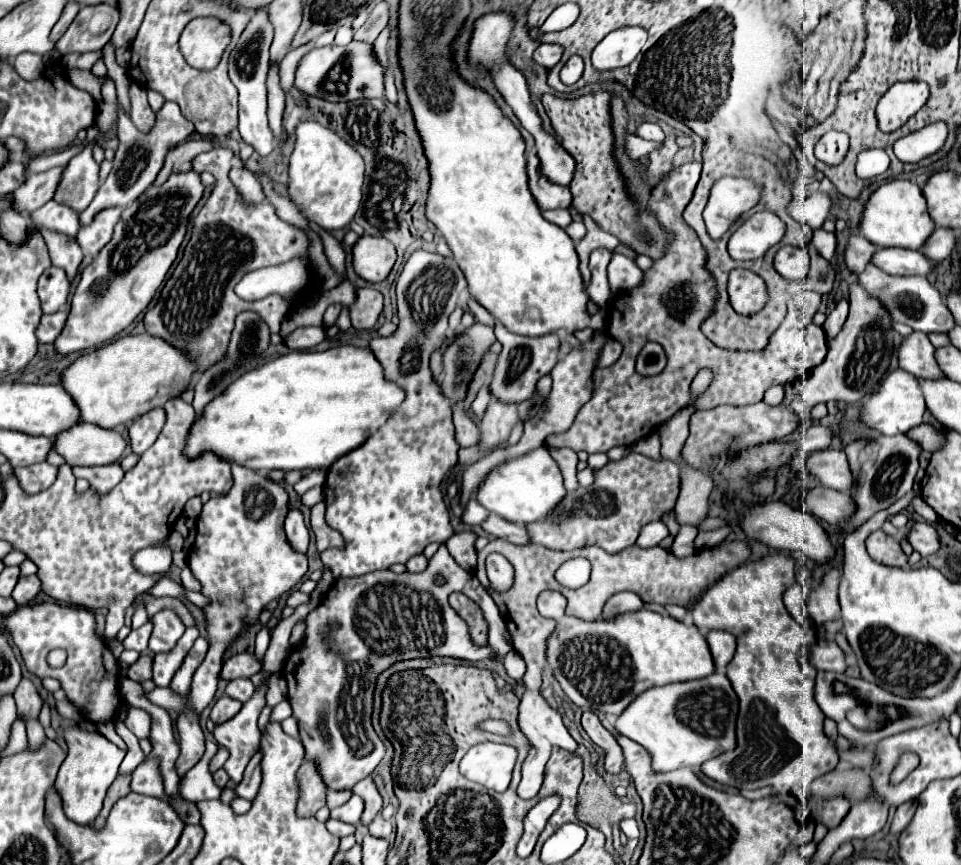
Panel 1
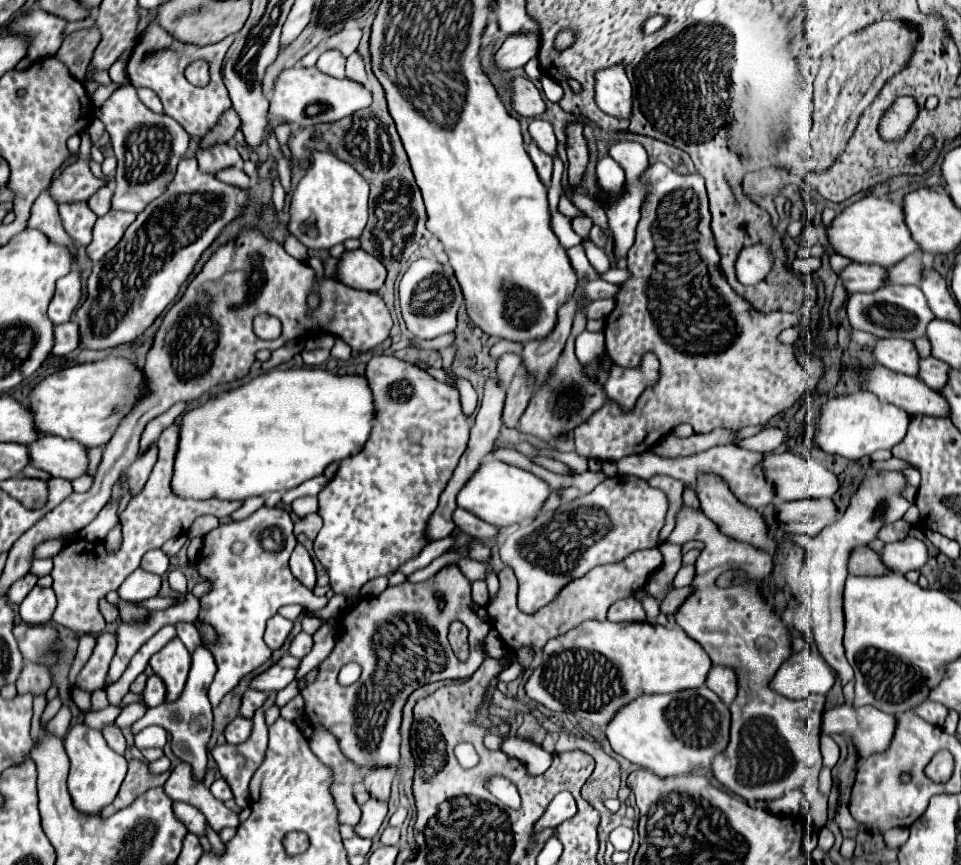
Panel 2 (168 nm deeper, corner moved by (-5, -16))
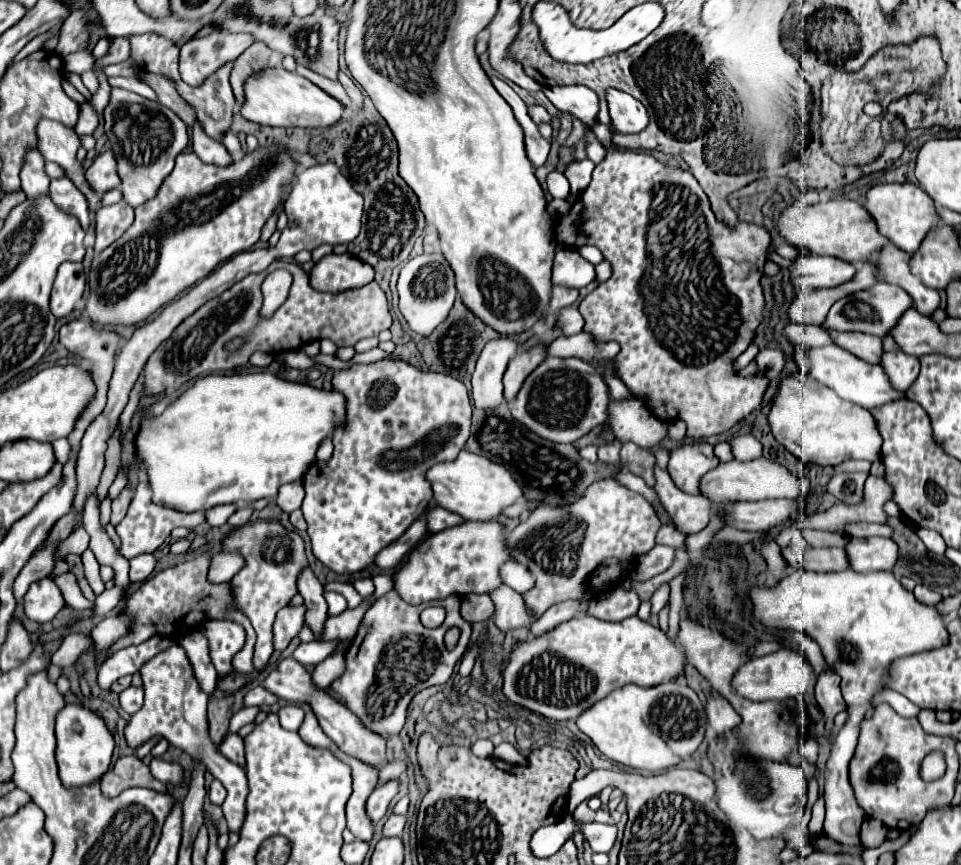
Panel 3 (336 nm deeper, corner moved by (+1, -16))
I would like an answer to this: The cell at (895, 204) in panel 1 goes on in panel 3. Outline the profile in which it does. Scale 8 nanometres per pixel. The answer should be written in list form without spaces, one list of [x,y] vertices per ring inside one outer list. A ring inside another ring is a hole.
[[[800,198],[782,214],[776,216],[776,226],[782,238],[794,244],[796,248],[808,250],[812,254],[834,256],[850,264],[868,262],[888,244],[888,238],[878,232],[876,220],[870,216],[870,212],[862,208],[860,202],[854,200],[828,200],[810,206]]]

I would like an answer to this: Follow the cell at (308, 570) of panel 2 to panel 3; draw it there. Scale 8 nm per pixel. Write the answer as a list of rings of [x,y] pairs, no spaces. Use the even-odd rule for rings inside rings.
[[[304,568],[300,574],[298,574],[298,594],[304,598],[304,604],[308,608],[306,612],[306,624],[316,632],[316,638],[318,634],[322,632],[322,626],[324,626],[324,620],[326,620],[326,600],[324,600],[324,590],[322,590],[322,584],[318,582],[318,578],[314,576],[312,568]]]

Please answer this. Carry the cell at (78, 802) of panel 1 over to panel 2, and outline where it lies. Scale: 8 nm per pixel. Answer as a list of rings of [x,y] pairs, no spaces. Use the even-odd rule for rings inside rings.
[[[84,722],[72,726],[64,736],[64,748],[70,758],[70,774],[68,774],[68,792],[74,800],[74,806],[84,814],[98,814],[104,806],[108,806],[126,776],[128,762],[124,756],[116,754],[104,740],[102,732],[86,726]]]

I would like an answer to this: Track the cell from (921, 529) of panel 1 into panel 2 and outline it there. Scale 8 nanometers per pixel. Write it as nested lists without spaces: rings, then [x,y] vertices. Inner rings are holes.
[[[908,536],[900,542],[886,544],[880,550],[880,560],[884,560],[884,566],[906,574],[908,570],[920,570],[924,566],[924,560],[928,560],[928,550],[922,540]]]

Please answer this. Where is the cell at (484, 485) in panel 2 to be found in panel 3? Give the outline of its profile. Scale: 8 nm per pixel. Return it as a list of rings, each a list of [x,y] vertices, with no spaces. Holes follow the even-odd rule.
[[[462,450],[454,462],[442,462],[430,468],[426,478],[432,482],[434,500],[438,502],[438,506],[476,522],[496,520],[504,508],[512,506],[524,496],[520,482],[512,476],[508,468],[502,468],[502,464],[496,464],[484,456],[466,450]]]

